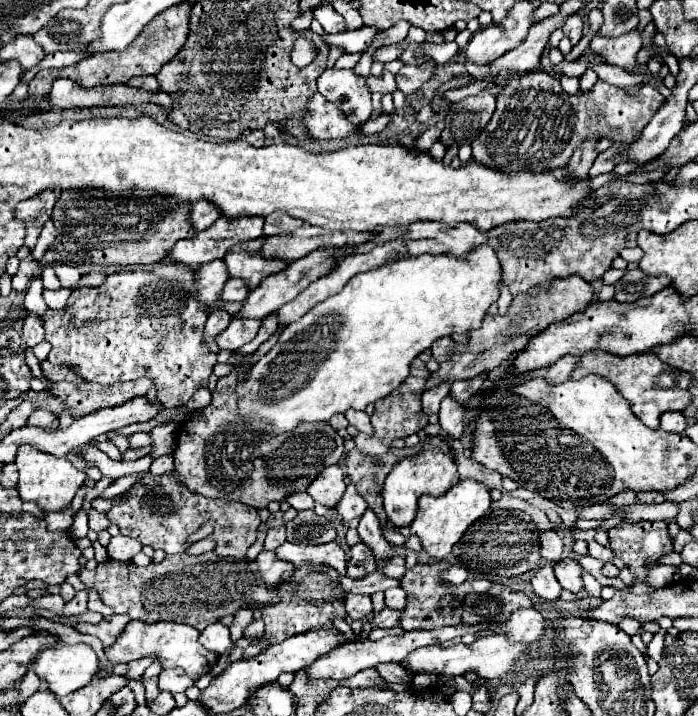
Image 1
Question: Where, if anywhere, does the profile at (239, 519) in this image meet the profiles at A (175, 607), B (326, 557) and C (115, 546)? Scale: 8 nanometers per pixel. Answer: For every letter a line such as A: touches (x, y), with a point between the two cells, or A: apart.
A: touches (228, 557)
B: apart
C: touches (132, 537)

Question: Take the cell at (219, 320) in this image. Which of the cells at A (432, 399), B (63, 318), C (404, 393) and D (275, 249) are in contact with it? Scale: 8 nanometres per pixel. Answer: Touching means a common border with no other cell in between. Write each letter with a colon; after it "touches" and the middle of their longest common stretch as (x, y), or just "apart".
A: apart
B: touches (204, 338)
C: apart
D: apart

